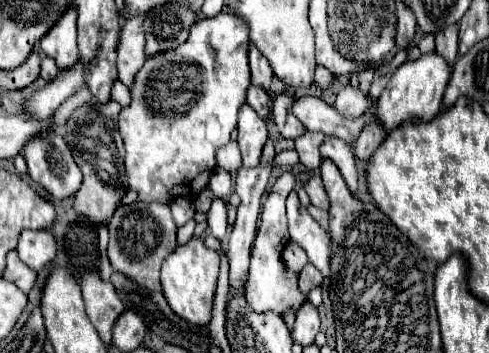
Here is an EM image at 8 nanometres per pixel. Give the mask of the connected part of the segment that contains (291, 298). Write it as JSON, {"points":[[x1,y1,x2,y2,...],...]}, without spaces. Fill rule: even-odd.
{"points":[[285,171,271,187,267,201,261,211,261,223,257,229,257,237,251,251,251,267,247,281,247,301,253,313,277,313,285,317,285,313,297,313,303,303,307,303,307,295,299,291,299,275,285,267,281,251,289,243,287,217,285,217,285,199,295,187,295,175]]}

